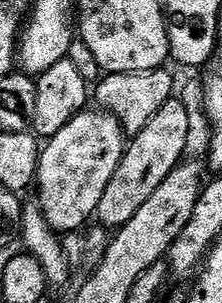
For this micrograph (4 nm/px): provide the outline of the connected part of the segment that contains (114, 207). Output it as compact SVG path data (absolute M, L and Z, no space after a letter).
M171 98L164 106L160 106L152 122L148 122L148 126L144 126L144 130L140 130L138 135L129 141L126 153L122 156L112 182L108 182L108 190L104 190L104 198L100 198L96 220L99 220L104 227L110 228L109 230L123 228L132 218L132 214L136 214L136 210L140 210L140 206L144 206L144 202L148 202L148 198L156 194L156 186L160 186L160 182L164 182L164 178L168 178L168 174L172 174L172 170L183 163L186 155L187 135L188 112L181 99Z

